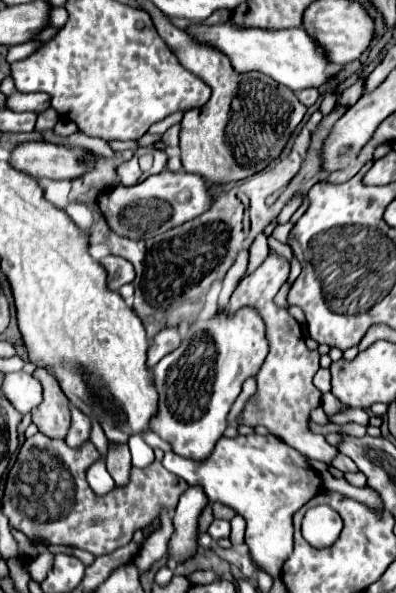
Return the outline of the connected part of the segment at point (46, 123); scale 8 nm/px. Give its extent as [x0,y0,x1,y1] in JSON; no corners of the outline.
[35,107,59,133]

